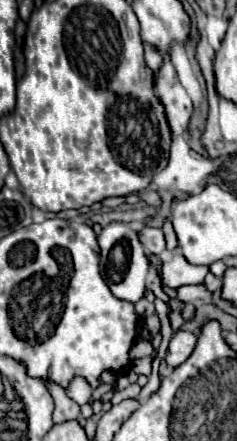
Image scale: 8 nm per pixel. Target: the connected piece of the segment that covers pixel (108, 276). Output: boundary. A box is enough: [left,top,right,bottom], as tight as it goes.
[98,222,150,302]

